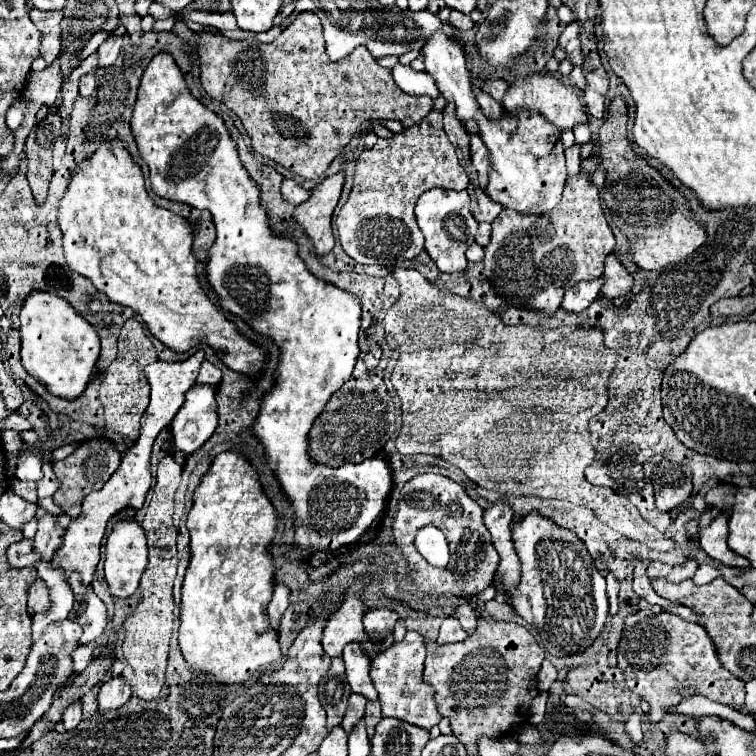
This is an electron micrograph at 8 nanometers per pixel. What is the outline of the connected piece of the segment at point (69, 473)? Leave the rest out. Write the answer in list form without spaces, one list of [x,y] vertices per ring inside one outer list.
[[[90,439],[86,443],[82,443],[70,457],[52,463],[52,469],[56,473],[56,477],[60,479],[60,489],[54,493],[54,501],[64,509],[66,515],[70,515],[72,519],[76,519],[80,515],[80,507],[82,507],[82,499],[90,493],[100,489],[110,475],[118,469],[122,459],[122,453],[116,449],[116,445],[108,439]]]

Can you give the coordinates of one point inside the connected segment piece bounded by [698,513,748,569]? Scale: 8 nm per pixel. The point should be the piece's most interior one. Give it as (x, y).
(712, 538)

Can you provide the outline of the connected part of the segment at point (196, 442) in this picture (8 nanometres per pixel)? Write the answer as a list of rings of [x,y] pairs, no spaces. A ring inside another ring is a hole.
[[[194,385],[186,393],[186,401],[170,425],[172,441],[180,453],[192,455],[204,445],[214,431],[214,411],[214,387]]]

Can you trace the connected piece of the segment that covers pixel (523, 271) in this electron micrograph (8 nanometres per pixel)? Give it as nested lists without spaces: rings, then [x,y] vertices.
[[[582,173],[568,177],[562,201],[542,215],[520,215],[504,209],[492,223],[492,239],[484,247],[484,273],[496,295],[508,305],[538,309],[552,315],[568,287],[580,281],[598,279],[604,273],[604,259],[616,241],[602,213],[598,187]]]

